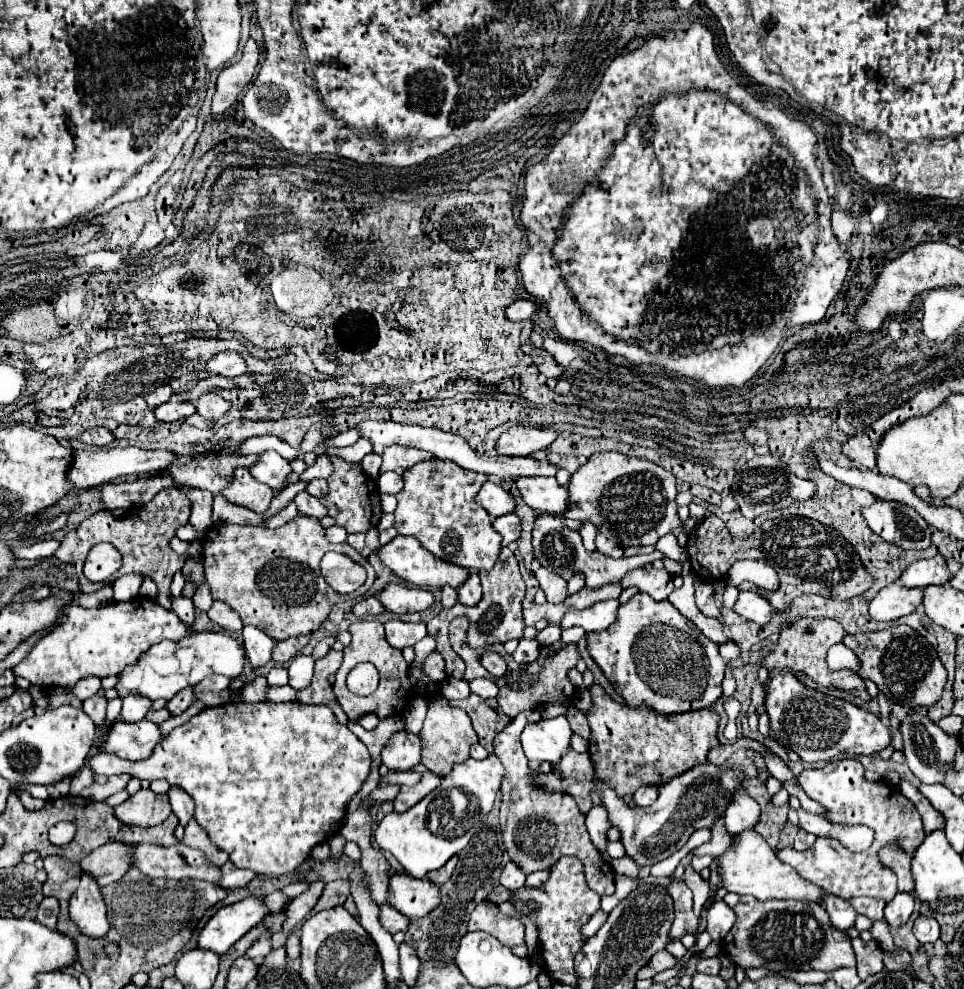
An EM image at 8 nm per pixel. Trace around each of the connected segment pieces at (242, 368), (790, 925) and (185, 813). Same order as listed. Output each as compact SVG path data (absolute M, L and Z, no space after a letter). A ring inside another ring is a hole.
M222 351L206 363L206 371L220 373L224 377L238 377L248 371L244 357L238 351Z
M740 897L734 907L736 923L724 939L724 951L742 967L764 967L770 971L834 971L838 967L856 967L850 937L832 927L828 913L818 903L804 901L758 901Z
M172 787L170 793L168 793L168 797L170 797L170 803L172 803L174 815L180 819L180 825L186 827L186 823L194 815L194 803L192 803L190 795L186 791L182 791L180 787Z

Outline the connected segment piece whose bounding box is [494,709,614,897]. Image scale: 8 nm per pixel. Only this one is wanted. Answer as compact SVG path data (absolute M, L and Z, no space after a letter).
M540 709L522 711L516 715L510 725L496 735L494 751L504 765L505 775L502 781L502 807L500 807L500 829L504 835L506 851L510 859L526 873L550 869L562 855L574 855L584 863L588 887L602 895L614 893L614 869L604 861L600 851L596 851L594 843L584 825L584 813L580 813L576 801L566 793L550 793L532 781L532 771L528 767L528 759L522 751L518 737L528 723L540 721Z

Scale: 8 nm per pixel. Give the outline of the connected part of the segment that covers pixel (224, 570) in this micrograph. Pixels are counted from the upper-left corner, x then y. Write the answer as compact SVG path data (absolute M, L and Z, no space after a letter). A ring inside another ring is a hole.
M298 515L278 529L230 523L212 525L202 539L202 561L212 597L238 611L244 625L254 625L276 641L314 633L326 621L332 605L366 595L374 583L374 567L348 543L328 543L320 521L306 515ZM326 551L340 551L362 565L368 573L366 583L350 595L336 593L320 575L320 559Z

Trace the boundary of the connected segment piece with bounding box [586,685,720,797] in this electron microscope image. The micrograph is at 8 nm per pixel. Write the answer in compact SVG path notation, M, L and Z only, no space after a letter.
M600 685L590 687L590 693L594 705L586 717L592 729L588 751L594 763L594 773L620 793L620 797L632 795L646 785L660 785L662 771L668 771L668 779L672 779L698 763L706 763L708 751L720 743L720 719L712 709L662 717L644 707L628 707L612 701Z

